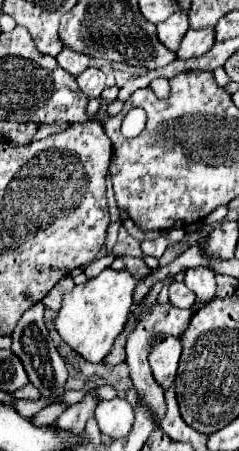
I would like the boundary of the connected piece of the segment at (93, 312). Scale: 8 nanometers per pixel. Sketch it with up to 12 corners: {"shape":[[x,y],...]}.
{"shape":[[106,268],[64,296],[54,322],[86,360],[102,362],[124,330],[134,288]]}

